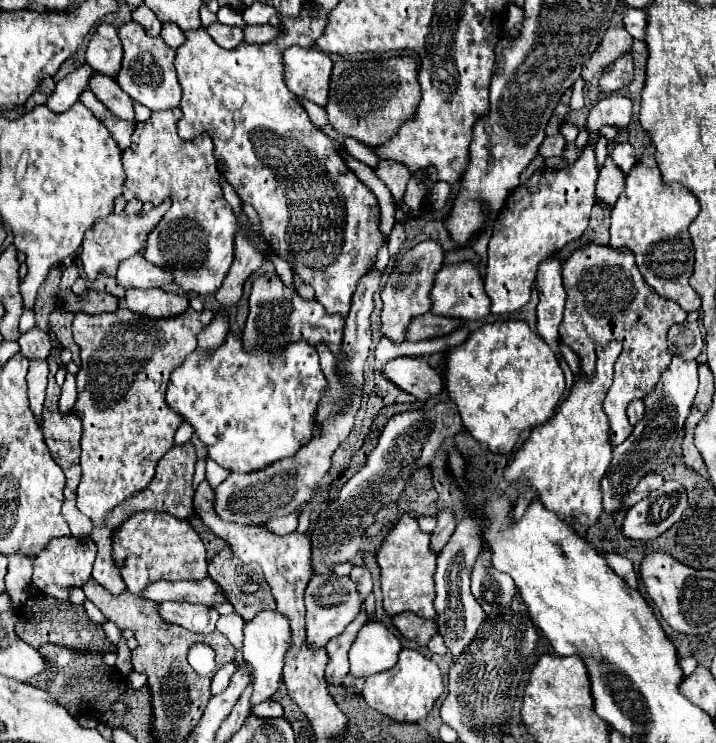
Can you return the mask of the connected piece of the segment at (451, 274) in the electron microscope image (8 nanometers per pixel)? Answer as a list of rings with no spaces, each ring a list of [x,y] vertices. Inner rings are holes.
[[[458,263],[458,265],[444,265],[442,271],[436,275],[434,289],[432,289],[432,309],[435,315],[452,317],[458,315],[460,319],[480,321],[490,315],[490,299],[484,291],[484,283],[480,279],[480,269],[474,263]]]

